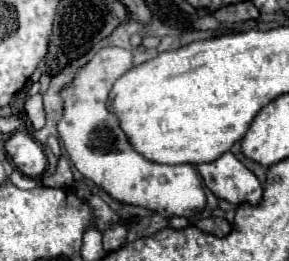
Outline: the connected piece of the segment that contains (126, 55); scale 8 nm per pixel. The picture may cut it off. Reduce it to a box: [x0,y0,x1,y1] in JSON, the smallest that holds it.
[58,47,206,217]

